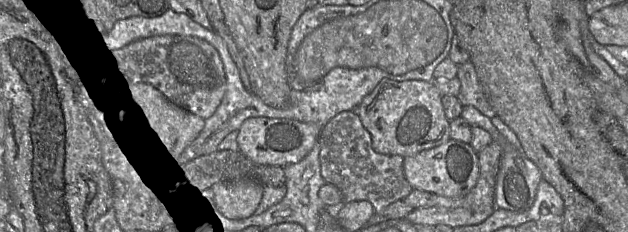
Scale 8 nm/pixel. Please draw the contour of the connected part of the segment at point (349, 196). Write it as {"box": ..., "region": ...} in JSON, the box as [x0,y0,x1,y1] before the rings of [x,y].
{"box":[319,110,413,213],"region":[[[346,110],[335,115],[322,127],[319,143],[321,175],[326,183],[340,190],[342,202],[366,200],[373,205],[375,213],[380,213],[413,190],[404,175],[404,157],[376,152],[372,147],[371,134],[356,110]]]}

